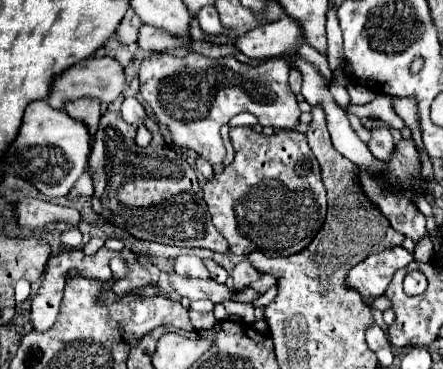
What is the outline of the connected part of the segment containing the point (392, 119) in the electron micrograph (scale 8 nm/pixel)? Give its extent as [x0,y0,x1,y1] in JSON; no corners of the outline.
[351,93,405,129]

